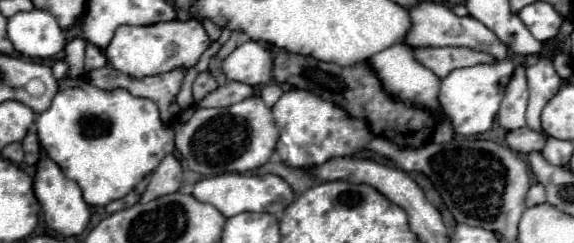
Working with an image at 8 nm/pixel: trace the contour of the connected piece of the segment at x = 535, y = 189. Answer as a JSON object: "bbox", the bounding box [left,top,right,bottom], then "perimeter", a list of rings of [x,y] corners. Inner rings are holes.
{"bbox":[527,183,545,205],"perimeter":[[[535,183],[527,193],[527,205],[539,205],[545,201],[545,187],[541,183]]]}

